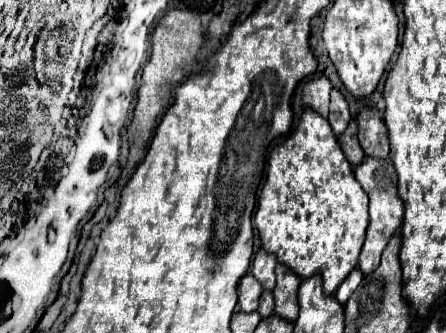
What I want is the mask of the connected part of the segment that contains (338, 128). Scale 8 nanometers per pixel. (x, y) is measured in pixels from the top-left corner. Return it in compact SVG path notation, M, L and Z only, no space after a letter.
M333 89L333 91L331 91L331 113L329 113L327 119L329 119L335 135L341 135L341 133L347 129L347 123L349 123L351 115L349 115L347 101L345 101L345 97L341 95L339 89Z

